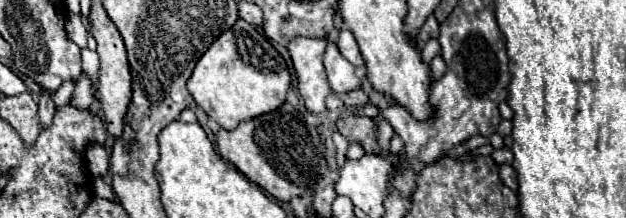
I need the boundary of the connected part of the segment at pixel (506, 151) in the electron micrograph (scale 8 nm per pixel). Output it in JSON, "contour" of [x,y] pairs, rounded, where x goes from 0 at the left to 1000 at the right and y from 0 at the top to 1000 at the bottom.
{"contour":[[[810,674],[791,683],[786,697],[784,716],[796,757],[802,757],[802,752],[816,757],[821,729],[816,683]]]}

